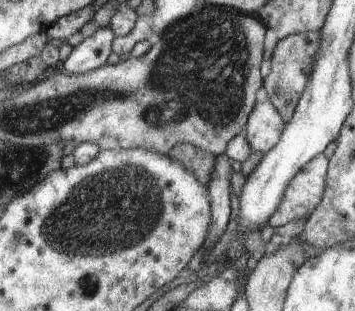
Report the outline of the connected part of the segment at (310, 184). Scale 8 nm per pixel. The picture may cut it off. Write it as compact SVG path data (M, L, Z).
M324 153L314 157L289 184L280 208L270 217L270 226L286 227L289 222L308 218L324 196L329 158Z

